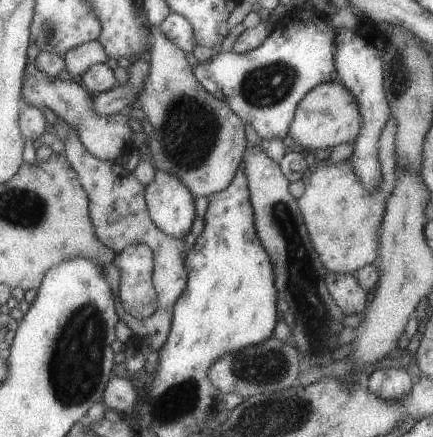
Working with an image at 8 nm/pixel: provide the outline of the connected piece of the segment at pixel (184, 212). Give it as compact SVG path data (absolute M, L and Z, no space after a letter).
M156 169L156 175L146 186L147 208L154 224L170 237L183 237L191 230L196 218L196 199L177 175Z

